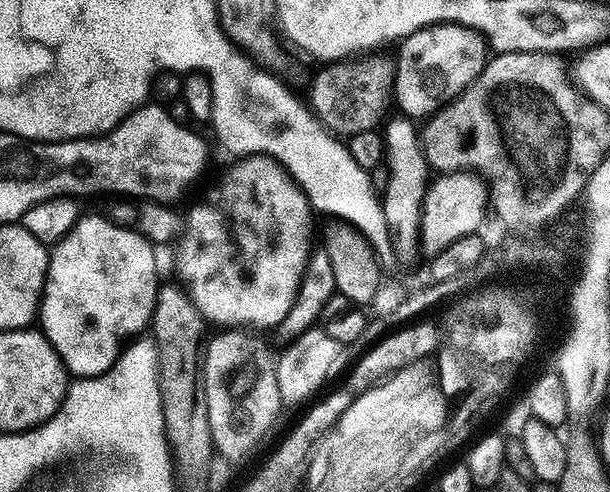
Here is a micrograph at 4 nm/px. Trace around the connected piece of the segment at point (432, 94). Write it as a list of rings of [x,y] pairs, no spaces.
[[[432,24],[428,28],[418,30],[399,41],[400,53],[395,53],[396,91],[394,93],[395,107],[400,107],[408,116],[427,118],[437,112],[457,96],[461,96],[467,88],[482,74],[485,64],[490,59],[490,49],[487,40],[472,28],[461,24]]]

